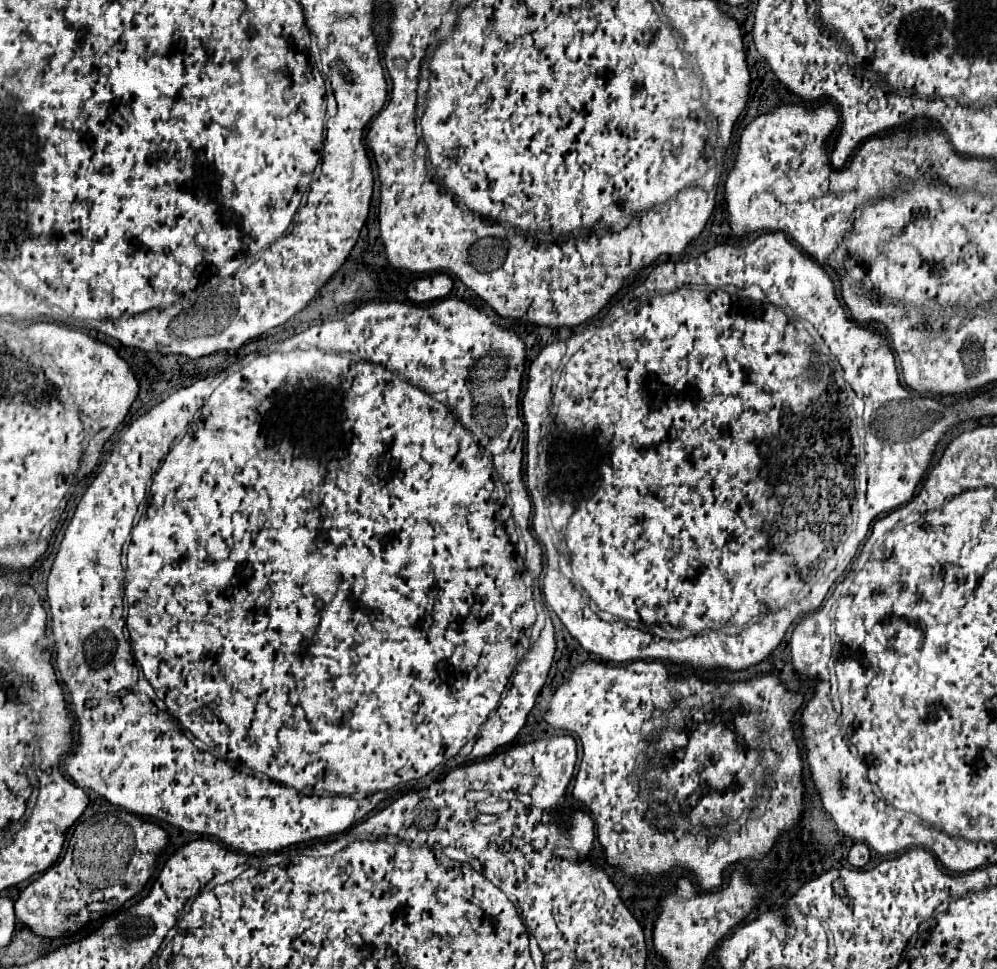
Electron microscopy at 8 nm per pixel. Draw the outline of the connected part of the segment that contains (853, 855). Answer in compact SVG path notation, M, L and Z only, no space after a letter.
M855 844L849 850L849 864L855 868L863 868L869 862L869 848L867 844Z

